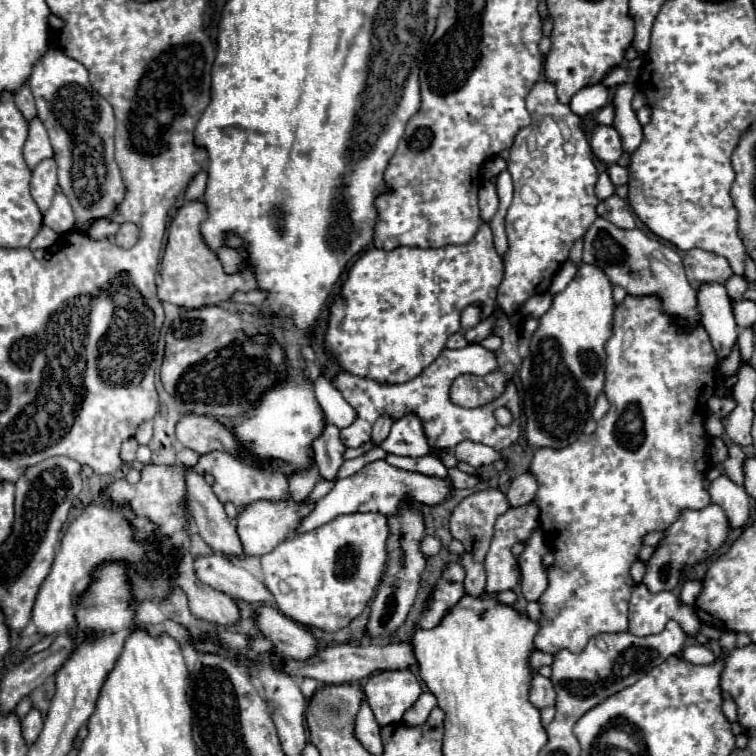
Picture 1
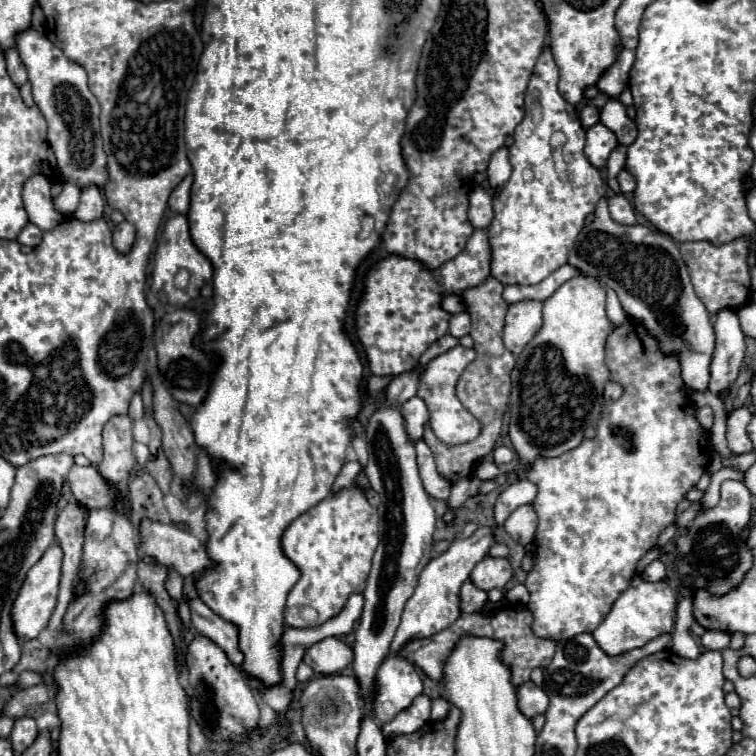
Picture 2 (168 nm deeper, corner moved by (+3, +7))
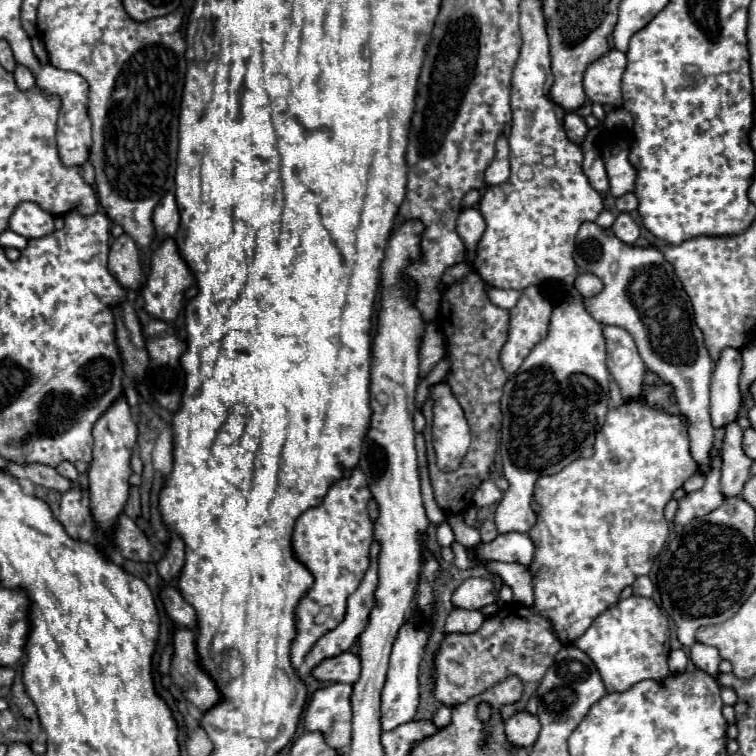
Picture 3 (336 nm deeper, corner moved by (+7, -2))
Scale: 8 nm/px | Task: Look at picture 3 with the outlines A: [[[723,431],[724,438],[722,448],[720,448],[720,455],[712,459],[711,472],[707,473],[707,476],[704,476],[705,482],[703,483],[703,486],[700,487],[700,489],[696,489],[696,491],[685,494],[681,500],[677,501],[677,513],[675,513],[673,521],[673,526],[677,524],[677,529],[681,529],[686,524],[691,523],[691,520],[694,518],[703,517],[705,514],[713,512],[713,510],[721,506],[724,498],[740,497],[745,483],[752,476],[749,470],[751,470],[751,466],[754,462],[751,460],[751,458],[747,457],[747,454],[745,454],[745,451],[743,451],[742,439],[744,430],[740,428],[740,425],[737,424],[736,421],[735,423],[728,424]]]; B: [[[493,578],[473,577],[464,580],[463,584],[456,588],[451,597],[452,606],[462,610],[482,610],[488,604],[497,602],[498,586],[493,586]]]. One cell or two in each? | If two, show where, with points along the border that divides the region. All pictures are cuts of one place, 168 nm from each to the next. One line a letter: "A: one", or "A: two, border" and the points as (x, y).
A: two, border (720, 455), (719, 486), (720, 493), (724, 497)
B: one

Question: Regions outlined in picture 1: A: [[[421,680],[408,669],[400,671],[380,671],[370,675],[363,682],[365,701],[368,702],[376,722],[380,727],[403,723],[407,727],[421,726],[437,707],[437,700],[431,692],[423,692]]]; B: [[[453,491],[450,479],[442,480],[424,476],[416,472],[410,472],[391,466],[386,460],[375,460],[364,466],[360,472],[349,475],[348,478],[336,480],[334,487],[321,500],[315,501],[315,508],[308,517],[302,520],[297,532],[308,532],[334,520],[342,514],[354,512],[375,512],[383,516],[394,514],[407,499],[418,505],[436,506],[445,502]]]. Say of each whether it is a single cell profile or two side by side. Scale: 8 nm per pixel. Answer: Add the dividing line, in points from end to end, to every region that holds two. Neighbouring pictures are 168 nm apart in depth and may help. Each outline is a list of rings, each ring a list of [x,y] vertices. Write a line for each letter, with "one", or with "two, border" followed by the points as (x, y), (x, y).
A: two, border (423, 692), (405, 711), (400, 720), (401, 722)
B: one

